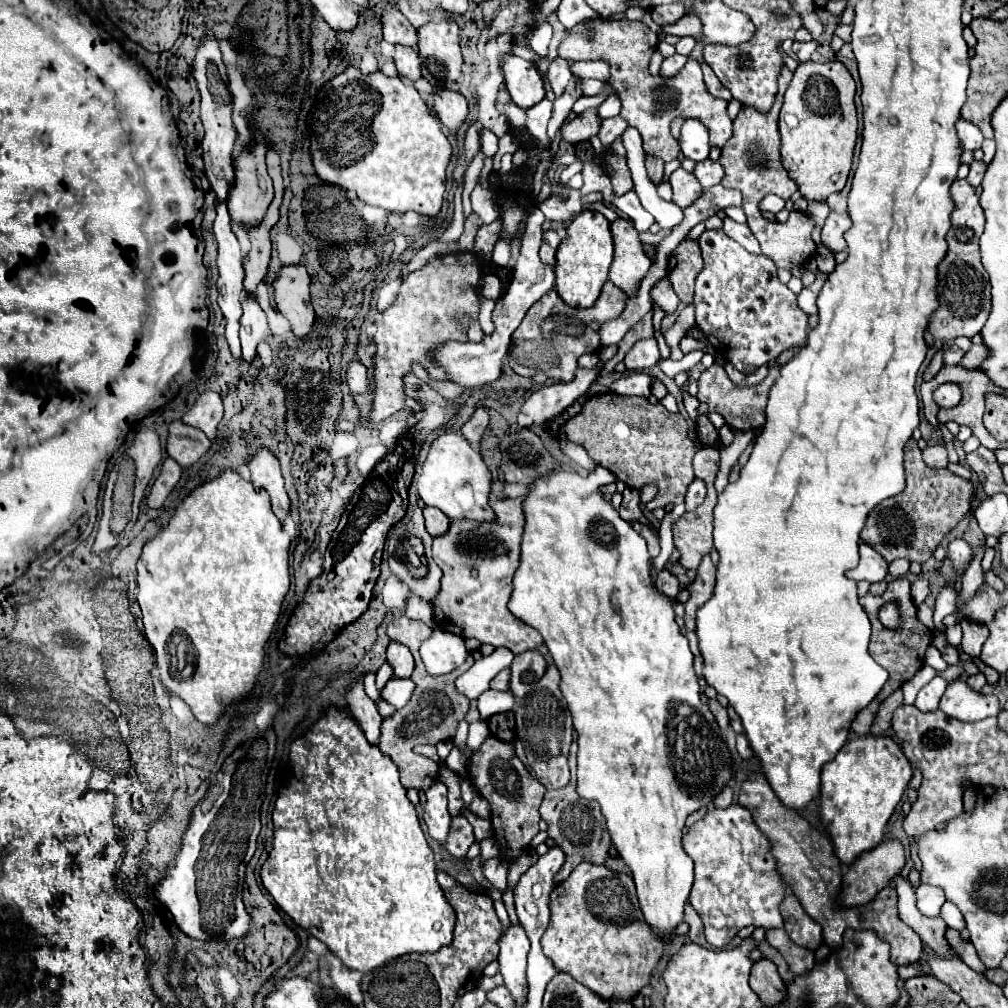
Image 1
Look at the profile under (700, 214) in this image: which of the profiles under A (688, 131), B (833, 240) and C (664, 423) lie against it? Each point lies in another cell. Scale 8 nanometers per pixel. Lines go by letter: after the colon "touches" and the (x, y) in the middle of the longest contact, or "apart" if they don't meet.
A: apart
B: apart
C: apart

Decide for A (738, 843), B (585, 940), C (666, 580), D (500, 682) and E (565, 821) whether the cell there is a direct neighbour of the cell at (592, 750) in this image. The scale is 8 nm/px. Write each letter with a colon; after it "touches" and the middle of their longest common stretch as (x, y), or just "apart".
A: touches (693, 865)
B: touches (641, 909)
C: touches (664, 593)
D: apart
E: touches (600, 812)

